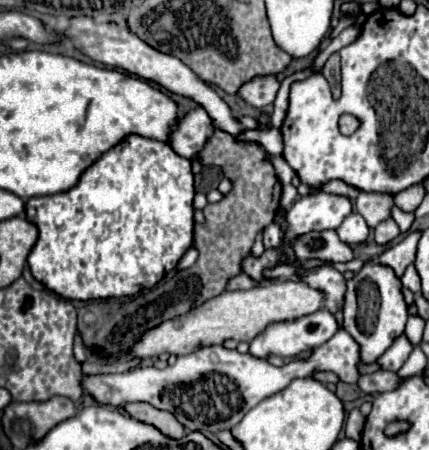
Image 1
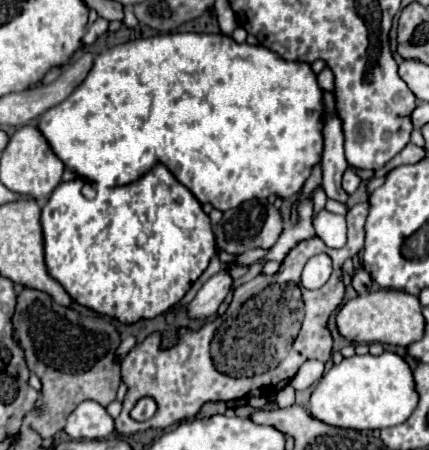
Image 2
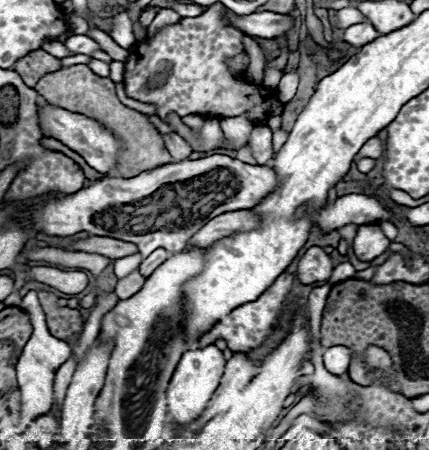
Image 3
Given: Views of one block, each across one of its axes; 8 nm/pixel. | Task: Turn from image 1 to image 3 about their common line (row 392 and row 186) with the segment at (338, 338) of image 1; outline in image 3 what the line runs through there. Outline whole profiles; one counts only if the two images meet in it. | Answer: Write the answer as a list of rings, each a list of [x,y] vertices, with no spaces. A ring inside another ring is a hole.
[[[212,154],[198,160],[182,160],[168,166],[158,166],[156,170],[138,174],[134,178],[104,178],[74,194],[40,202],[38,206],[34,206],[34,210],[30,210],[30,220],[38,232],[46,232],[50,236],[70,236],[84,230],[92,236],[112,236],[134,242],[142,258],[146,258],[156,248],[180,252],[186,246],[188,238],[192,238],[192,234],[196,234],[196,230],[200,230],[204,222],[232,210],[250,210],[252,206],[256,206],[256,202],[266,198],[276,188],[276,184],[276,174],[268,166],[252,166],[224,154]]]

